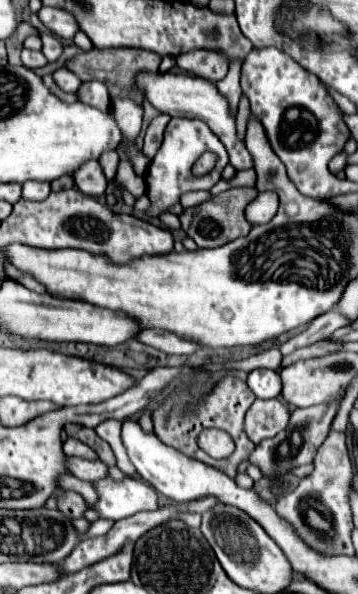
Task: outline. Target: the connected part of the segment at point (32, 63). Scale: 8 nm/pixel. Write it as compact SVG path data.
M24 49L21 52L21 60L24 66L30 69L36 69L45 66L48 61L41 51L33 51L25 49L25 57L24 57Z

